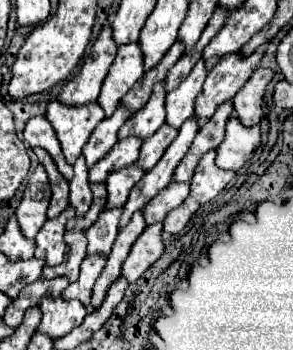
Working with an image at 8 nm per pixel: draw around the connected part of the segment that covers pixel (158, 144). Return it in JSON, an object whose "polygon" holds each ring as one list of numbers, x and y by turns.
{"polygon":[[162,124,154,136,150,136,150,138,146,138,142,142,138,166,142,166,144,170,154,168,154,164,162,158,164,150,174,142,176,136,178,136,178,130,176,128,172,128,168,124]]}

